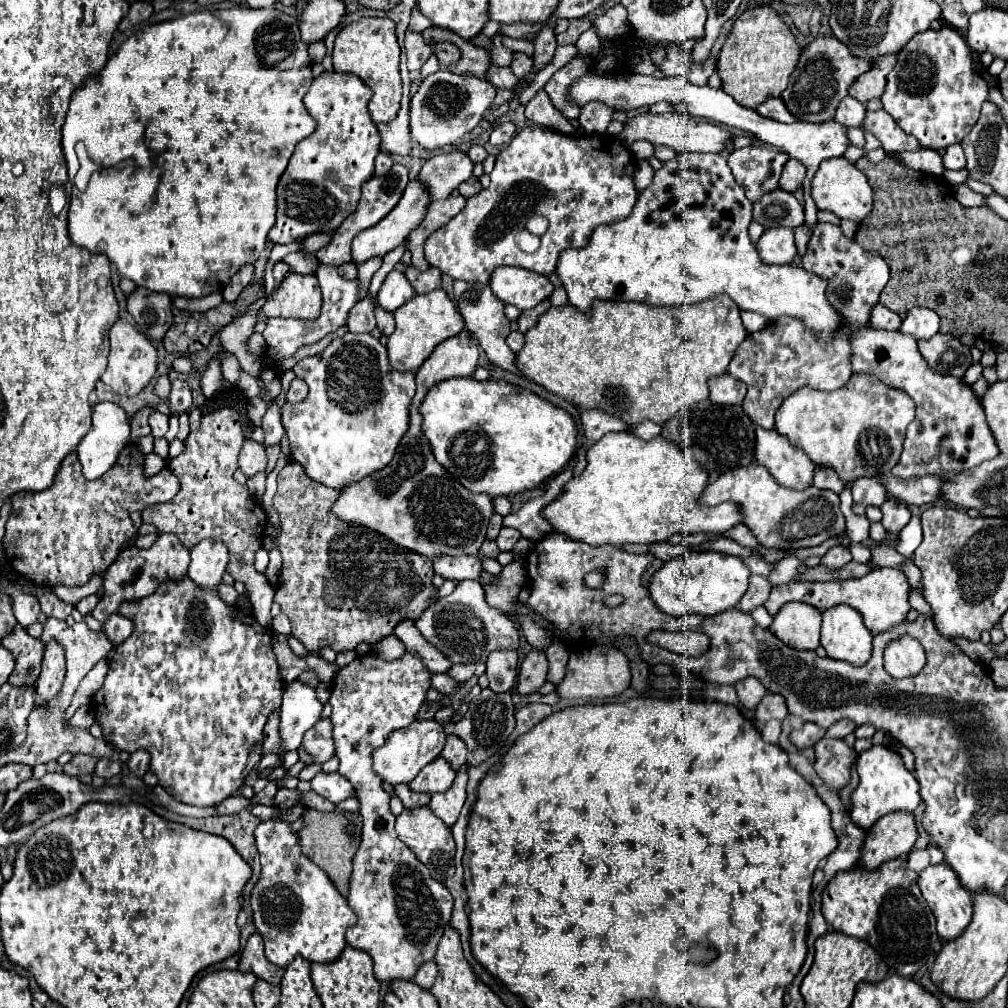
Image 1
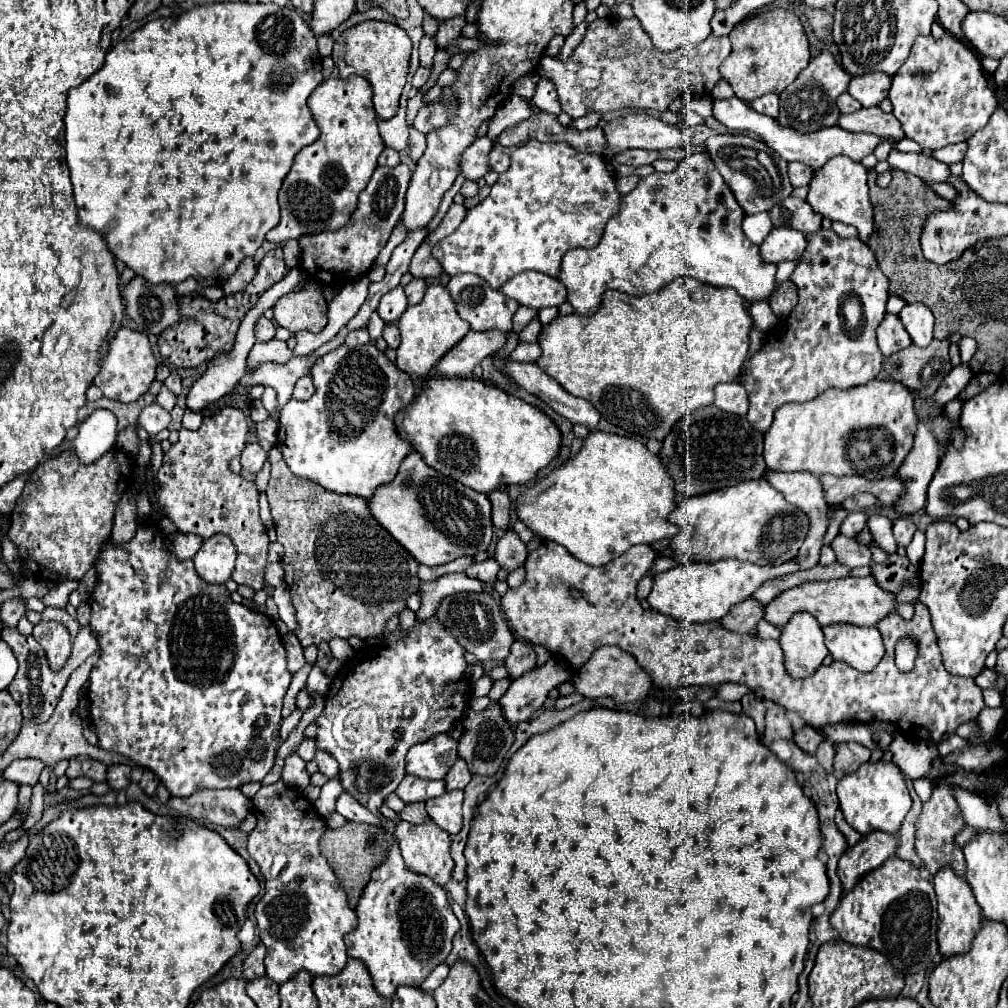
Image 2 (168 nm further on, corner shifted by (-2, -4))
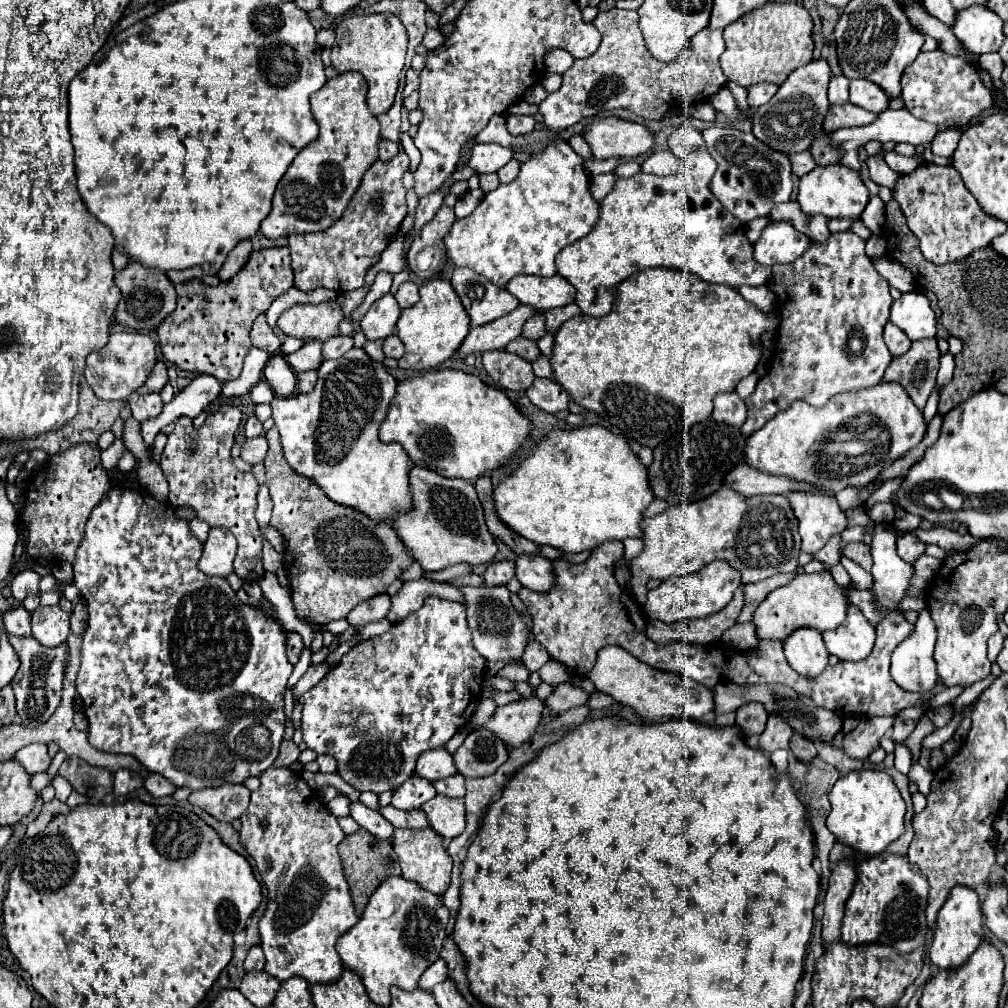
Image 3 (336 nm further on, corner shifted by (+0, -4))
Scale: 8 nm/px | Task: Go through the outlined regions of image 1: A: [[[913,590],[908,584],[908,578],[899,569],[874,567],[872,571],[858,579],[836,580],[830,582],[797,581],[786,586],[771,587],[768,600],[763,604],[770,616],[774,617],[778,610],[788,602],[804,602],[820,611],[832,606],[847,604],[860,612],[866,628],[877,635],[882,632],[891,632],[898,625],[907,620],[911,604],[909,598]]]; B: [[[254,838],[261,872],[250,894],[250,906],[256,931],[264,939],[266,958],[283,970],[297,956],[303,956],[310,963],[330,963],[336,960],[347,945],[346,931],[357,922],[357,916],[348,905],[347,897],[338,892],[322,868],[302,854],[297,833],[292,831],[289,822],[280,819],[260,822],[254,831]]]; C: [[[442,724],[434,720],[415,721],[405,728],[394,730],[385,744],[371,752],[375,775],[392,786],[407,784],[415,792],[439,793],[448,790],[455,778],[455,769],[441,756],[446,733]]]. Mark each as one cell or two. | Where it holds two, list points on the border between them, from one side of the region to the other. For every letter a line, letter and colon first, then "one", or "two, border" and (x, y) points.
A: one
B: one
C: two, border (440, 756), (438, 755), (432, 759), (408, 784)

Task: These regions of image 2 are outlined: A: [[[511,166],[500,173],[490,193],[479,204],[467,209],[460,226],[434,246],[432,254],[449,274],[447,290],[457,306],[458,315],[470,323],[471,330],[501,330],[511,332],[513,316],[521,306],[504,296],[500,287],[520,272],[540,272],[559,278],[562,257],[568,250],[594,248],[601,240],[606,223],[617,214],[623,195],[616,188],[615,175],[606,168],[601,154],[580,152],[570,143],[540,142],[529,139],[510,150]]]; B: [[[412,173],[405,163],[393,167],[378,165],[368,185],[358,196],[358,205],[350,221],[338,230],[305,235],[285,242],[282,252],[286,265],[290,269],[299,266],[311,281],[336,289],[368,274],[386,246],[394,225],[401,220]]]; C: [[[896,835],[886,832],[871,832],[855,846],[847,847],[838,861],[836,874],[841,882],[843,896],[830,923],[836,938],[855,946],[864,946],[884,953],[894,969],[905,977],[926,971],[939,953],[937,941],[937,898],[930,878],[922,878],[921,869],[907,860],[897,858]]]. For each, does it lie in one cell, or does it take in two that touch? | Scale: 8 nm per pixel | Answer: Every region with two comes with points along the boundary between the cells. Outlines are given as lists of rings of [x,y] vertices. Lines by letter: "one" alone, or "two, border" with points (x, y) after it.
A: two, border (450, 276), (464, 272), (475, 273), (491, 287), (498, 290)
B: two, border (297, 239), (300, 252), (299, 265)
C: two, border (895, 855), (866, 872), (843, 894)

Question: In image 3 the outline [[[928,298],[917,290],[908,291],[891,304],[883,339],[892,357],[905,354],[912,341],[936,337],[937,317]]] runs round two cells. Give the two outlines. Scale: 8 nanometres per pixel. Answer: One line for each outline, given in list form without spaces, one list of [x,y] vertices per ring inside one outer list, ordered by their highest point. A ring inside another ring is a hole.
[[[917,290],[908,291],[891,304],[889,321],[910,341],[936,337],[937,317],[928,298]]]
[[[890,321],[884,326],[883,339],[892,357],[902,356],[912,345],[906,334]]]

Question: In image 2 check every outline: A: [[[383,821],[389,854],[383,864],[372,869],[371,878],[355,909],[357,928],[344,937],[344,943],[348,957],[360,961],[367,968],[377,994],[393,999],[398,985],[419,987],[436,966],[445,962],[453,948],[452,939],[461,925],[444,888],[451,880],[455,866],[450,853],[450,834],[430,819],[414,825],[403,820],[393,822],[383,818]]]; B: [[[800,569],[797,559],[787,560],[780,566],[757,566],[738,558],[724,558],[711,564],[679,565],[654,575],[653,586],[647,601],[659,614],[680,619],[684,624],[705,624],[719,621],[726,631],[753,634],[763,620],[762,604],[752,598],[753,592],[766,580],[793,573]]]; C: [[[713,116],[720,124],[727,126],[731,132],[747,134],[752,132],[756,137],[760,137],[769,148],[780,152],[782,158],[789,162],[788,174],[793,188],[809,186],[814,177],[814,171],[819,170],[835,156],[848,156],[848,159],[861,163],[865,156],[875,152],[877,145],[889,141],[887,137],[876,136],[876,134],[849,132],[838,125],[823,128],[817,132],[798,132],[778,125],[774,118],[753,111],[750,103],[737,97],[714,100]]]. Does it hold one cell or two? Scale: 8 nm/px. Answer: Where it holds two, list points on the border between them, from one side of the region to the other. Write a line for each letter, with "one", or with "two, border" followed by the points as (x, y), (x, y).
A: two, border (394, 822), (393, 836), (406, 867), (426, 876), (443, 887)
B: two, border (751, 597), (736, 603), (719, 621)
C: two, border (789, 162), (792, 160), (804, 161), (814, 170)

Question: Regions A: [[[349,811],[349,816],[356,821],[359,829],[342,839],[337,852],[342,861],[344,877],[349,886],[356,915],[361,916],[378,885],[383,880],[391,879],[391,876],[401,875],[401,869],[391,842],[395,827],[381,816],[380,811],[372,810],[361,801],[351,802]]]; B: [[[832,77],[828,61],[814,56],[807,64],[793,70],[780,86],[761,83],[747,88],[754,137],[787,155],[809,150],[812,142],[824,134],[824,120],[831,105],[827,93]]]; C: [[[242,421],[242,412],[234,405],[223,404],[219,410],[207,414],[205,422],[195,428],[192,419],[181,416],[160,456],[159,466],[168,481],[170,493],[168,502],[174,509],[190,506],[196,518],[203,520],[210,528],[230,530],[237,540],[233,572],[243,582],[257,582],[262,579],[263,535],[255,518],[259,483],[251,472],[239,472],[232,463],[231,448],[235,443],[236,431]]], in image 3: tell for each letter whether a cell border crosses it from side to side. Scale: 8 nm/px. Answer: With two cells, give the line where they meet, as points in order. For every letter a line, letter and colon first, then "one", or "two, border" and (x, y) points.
A: two, border (359, 828), (362, 827), (379, 838), (390, 839)
B: two, border (779, 86), (767, 102), (751, 113)
C: one

